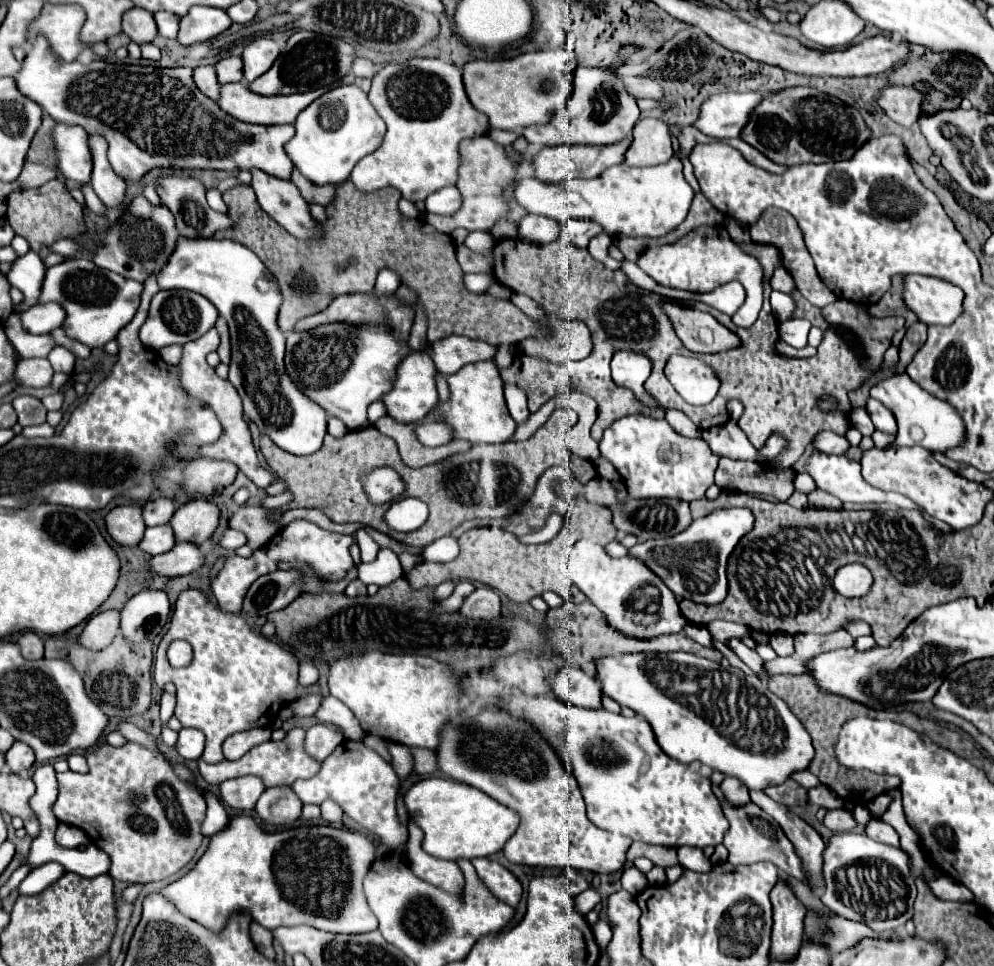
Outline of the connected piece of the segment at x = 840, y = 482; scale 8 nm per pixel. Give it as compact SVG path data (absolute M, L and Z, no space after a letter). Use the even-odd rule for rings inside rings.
M814 450L814 452L812 452L812 456L806 460L804 470L812 476L812 480L816 482L816 488L820 488L820 490L824 490L824 492L828 492L828 494L836 496L836 498L838 498L838 500L842 500L842 502L858 502L858 504L888 502L888 504L896 504L898 508L914 508L914 510L920 510L920 512L926 516L926 520L930 520L930 522L932 522L934 526L938 526L940 530L944 530L944 532L948 532L948 530L950 530L950 526L948 526L948 524L942 524L940 520L936 520L936 518L928 516L928 514L926 514L920 506L916 506L914 502L910 502L906 496L896 494L896 492L884 492L884 490L872 488L872 486L870 486L870 484L862 478L862 474L860 474L860 464L858 464L856 460L850 460L850 458L846 458L846 456L828 456L828 454L822 454L822 452Z

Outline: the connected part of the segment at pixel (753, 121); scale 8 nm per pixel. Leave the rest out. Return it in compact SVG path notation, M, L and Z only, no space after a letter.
M792 86L764 98L750 114L742 140L758 148L766 158L776 164L822 164L834 160L850 160L854 152L870 138L860 112L832 96L814 88Z

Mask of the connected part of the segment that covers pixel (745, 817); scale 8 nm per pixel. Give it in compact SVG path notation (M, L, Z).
M714 786L714 794L722 802L722 810L730 822L730 830L724 836L724 846L728 850L728 862L730 864L754 864L754 862L772 862L778 870L782 870L786 876L794 876L800 882L806 882L806 874L802 872L802 860L798 860L798 854L794 852L794 846L782 832L782 828L774 822L772 816L768 816L764 810L760 810L756 804L746 804L740 808L732 808L724 802L722 792L718 786Z

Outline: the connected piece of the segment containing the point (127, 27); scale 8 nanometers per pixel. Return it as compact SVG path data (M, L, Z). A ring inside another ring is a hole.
M132 8L122 18L122 32L136 44L148 44L156 36L156 24L150 12L142 8Z

